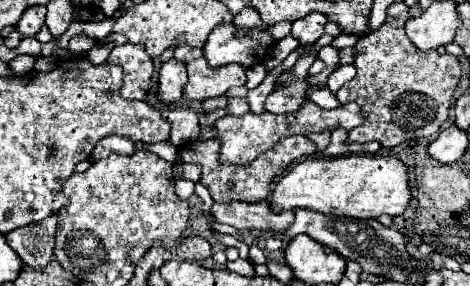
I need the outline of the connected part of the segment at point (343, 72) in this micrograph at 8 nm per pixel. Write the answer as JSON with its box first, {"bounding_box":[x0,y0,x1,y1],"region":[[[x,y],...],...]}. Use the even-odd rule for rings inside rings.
{"bounding_box":[327,64,355,94],"region":[[[345,64],[345,66],[339,66],[335,72],[331,72],[329,80],[327,80],[327,86],[331,88],[331,92],[335,94],[339,90],[341,84],[349,82],[351,78],[355,76],[355,64]]]}

